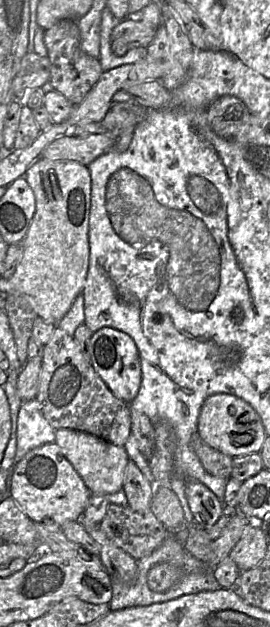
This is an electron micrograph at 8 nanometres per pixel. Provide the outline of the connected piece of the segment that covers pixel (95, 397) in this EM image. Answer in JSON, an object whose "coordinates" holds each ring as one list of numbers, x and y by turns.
{"coordinates":[[56,327,50,341,43,346,39,391,36,400,41,405,44,417,55,430,67,428,82,431,118,446,123,446,131,435,129,403,117,398,112,393,74,338,58,327]]}

